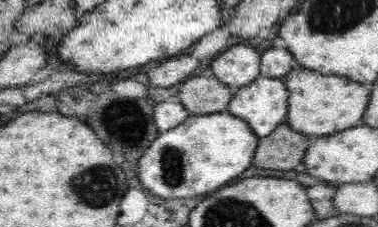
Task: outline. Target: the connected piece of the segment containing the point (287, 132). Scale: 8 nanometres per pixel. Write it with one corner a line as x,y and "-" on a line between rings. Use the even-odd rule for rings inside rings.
281,123
273,135
259,141
252,163
259,169
293,169
303,161
309,143
289,125

